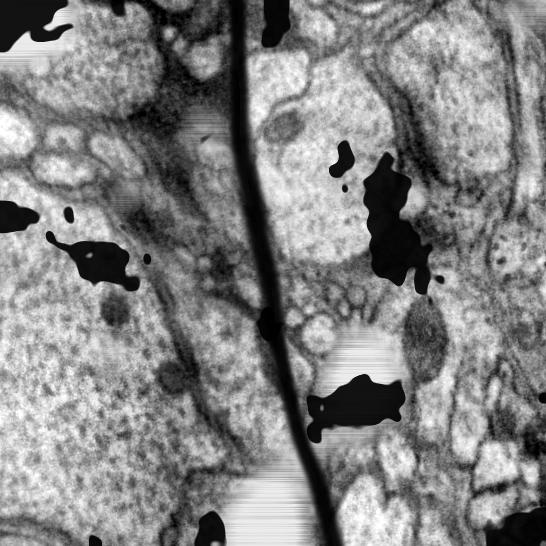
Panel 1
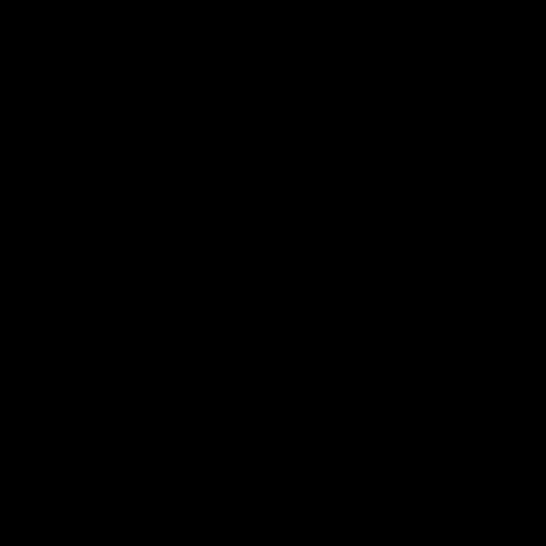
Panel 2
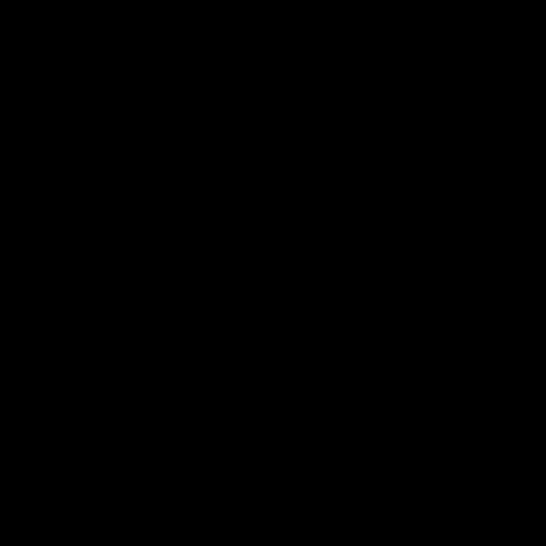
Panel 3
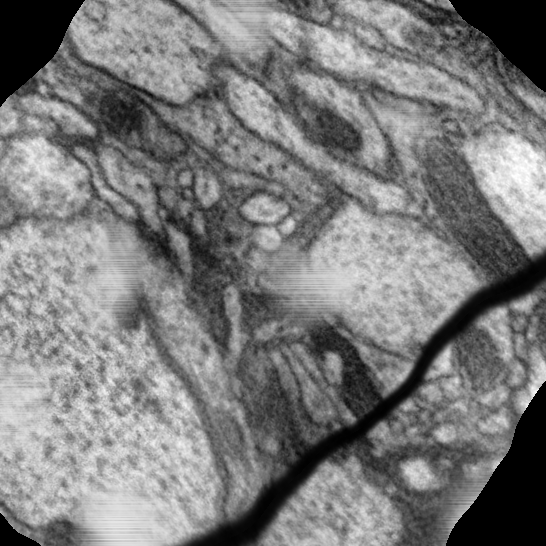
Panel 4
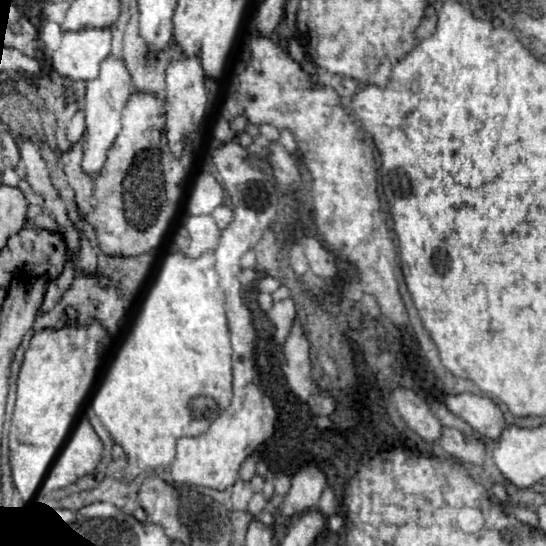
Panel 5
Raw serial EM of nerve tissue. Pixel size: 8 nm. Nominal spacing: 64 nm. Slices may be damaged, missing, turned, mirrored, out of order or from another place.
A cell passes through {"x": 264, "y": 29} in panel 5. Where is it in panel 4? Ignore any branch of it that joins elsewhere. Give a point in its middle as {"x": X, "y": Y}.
{"x": 79, "y": 127}

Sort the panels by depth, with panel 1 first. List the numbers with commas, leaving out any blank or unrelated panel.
1, 5, 4

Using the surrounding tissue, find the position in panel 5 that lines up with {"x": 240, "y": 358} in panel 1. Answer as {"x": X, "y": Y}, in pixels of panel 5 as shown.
{"x": 334, "y": 193}

